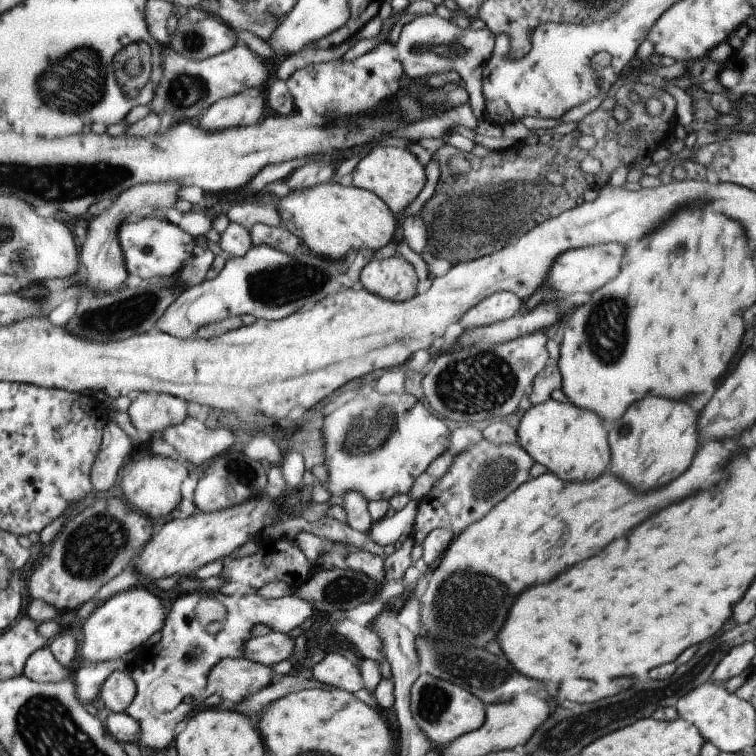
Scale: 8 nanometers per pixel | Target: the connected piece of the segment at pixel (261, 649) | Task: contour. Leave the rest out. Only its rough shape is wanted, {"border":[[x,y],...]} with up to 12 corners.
{"border":[[270,631],[252,637],[244,658],[272,666],[288,660],[295,640]]}

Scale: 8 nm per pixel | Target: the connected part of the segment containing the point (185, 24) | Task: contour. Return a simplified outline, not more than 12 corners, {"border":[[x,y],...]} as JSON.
{"border":[[182,14],[169,48],[197,61],[226,52],[238,33],[212,15]]}

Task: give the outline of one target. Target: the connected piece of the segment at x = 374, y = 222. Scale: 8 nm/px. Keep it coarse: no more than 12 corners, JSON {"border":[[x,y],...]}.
{"border":[[352,184],[294,188],[282,226],[343,265],[392,244],[399,216]]}

